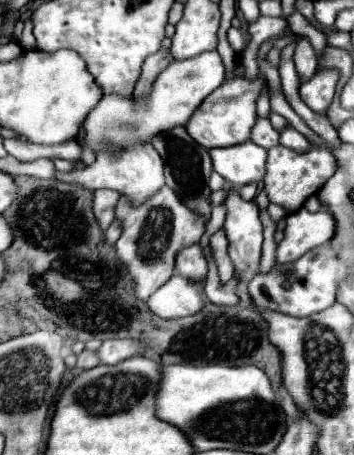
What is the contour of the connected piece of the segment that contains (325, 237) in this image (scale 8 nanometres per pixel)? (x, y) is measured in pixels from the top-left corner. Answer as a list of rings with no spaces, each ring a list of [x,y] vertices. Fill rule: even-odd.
[[[306,208],[290,214],[286,218],[284,228],[284,240],[278,244],[276,260],[280,264],[294,262],[308,250],[328,244],[330,238],[334,238],[336,222],[334,216],[328,210],[308,212]]]

